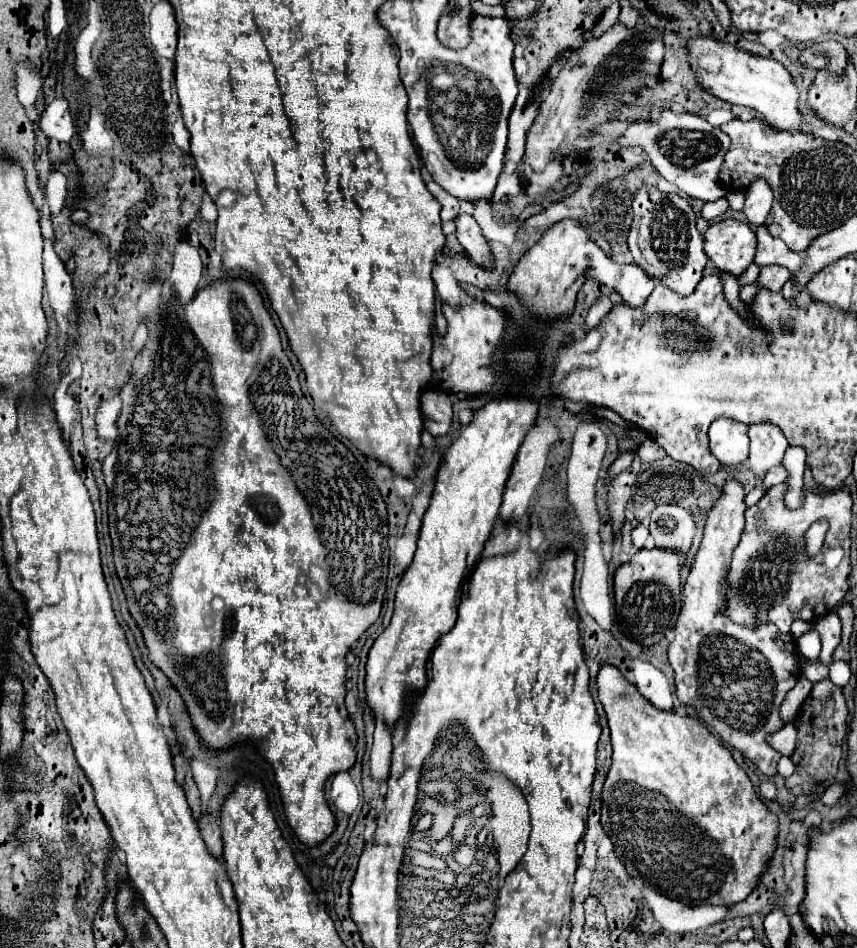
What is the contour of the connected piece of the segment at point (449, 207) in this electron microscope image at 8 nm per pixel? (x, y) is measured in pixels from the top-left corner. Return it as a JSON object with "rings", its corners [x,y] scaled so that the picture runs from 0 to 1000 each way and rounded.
{"rings":[[[502,190],[497,196],[516,217],[516,232],[518,234],[530,234],[532,228],[534,228],[534,222],[537,222],[537,213],[530,211],[530,207],[525,207],[520,200],[516,200],[506,190]]]}

